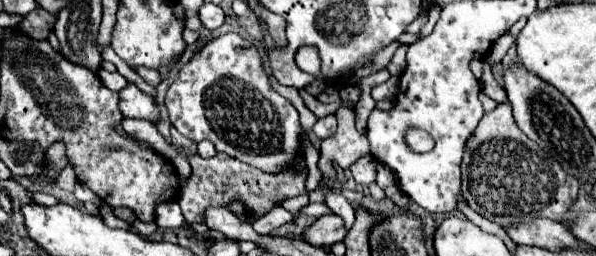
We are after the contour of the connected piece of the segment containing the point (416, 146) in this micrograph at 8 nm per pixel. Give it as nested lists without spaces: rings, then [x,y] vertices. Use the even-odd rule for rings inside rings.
[[[409,130],[409,134],[405,136],[405,144],[409,144],[413,152],[425,152],[433,148],[433,140],[423,130]]]

